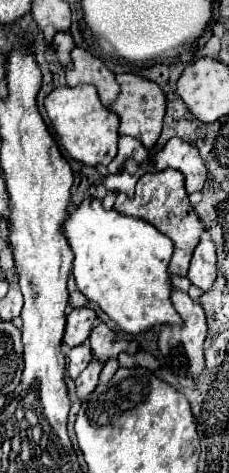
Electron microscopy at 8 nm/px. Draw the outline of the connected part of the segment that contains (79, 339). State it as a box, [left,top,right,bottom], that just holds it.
[63,308,97,348]

